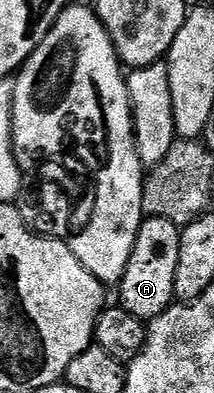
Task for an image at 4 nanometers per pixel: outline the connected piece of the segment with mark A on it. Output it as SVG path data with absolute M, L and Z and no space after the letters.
M145 217L144 223L138 228L138 236L134 240L126 272L118 283L118 302L126 312L151 320L173 305L174 272L178 264L180 232L181 227L175 226L170 220Z

